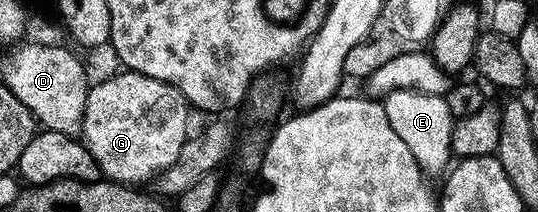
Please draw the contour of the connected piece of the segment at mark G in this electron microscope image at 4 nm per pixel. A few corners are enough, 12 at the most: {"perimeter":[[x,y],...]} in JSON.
{"perimeter":[[176,85],[90,86],[81,141],[102,176],[158,178],[189,136]]}

